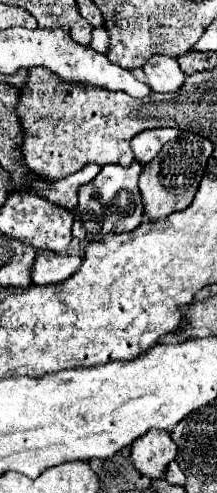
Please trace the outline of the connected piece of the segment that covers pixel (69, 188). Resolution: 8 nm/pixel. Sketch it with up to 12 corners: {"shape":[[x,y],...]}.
{"shape":[[100,166],[82,170],[52,182],[34,182],[26,192],[48,198],[74,210],[78,188],[94,180]]}

